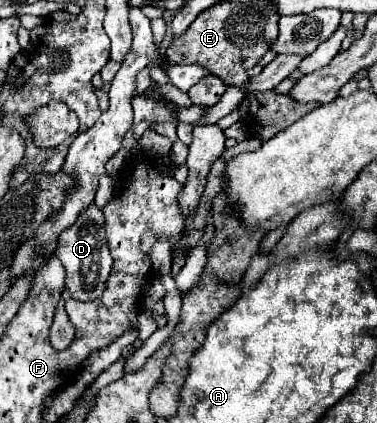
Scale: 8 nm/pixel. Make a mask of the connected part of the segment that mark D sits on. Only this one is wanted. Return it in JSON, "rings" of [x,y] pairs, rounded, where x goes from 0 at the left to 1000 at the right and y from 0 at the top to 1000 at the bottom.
{"rings":[[[244,480],[228,499],[212,504],[202,527],[154,560],[149,608],[164,617],[175,636],[175,674],[164,688],[164,712],[175,707],[255,712],[260,702],[271,702],[271,688],[281,678],[281,664],[297,636],[297,608],[281,579],[281,532],[276,532],[271,494],[260,494]]]}

